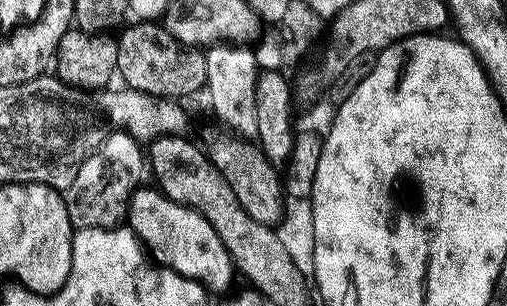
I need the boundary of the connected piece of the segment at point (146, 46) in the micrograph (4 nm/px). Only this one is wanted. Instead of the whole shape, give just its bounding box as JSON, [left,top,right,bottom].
[116,19,206,99]

